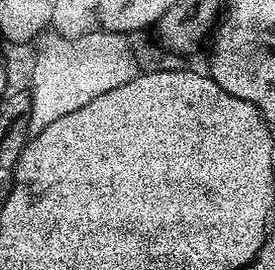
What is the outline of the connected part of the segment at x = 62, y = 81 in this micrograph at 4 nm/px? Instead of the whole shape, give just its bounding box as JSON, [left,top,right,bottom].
[28,40,133,135]

